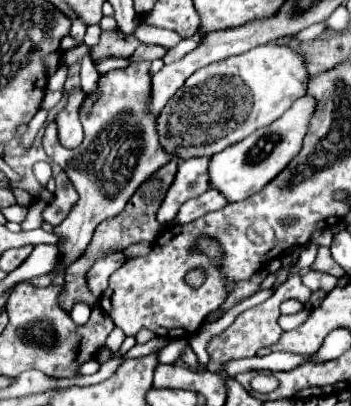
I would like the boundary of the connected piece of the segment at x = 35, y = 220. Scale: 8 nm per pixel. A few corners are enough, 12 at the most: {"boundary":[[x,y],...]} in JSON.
{"boundary":[[40,200],[29,207],[21,231],[41,227],[41,214],[46,202]]}

